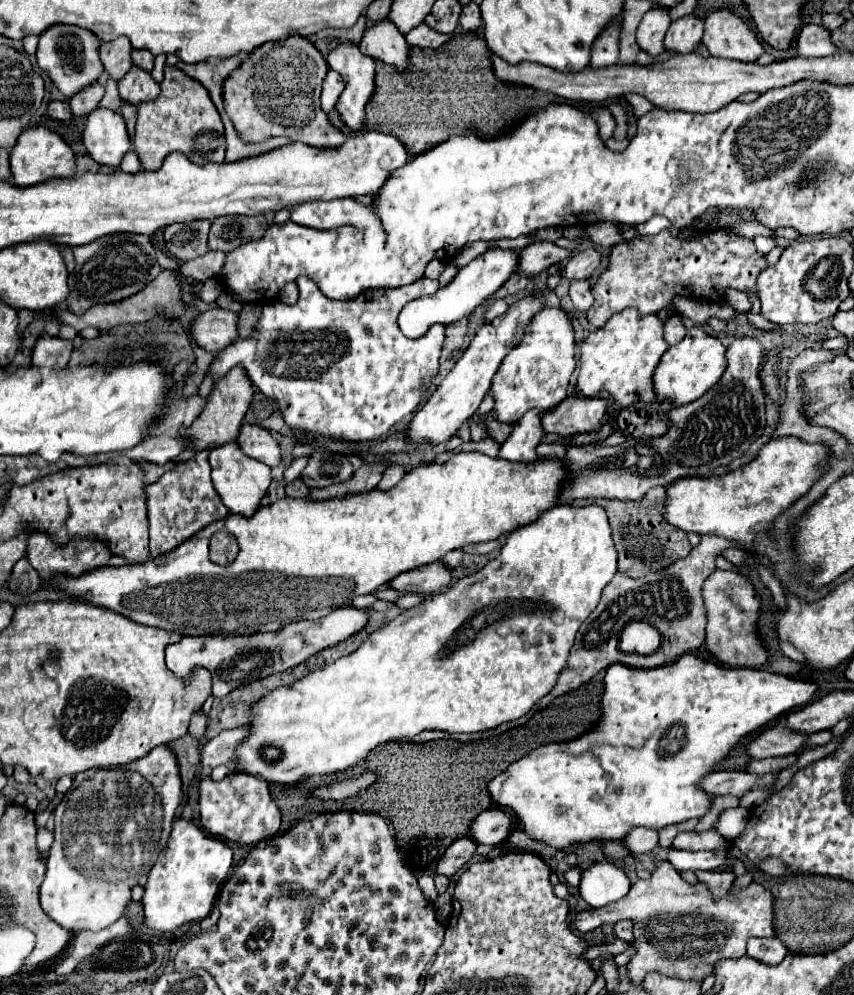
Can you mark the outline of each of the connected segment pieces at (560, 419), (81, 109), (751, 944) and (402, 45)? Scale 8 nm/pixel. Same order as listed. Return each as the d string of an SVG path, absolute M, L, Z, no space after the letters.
M570 396L542 414L544 432L558 432L566 438L582 432L594 432L606 414L606 398Z
M96 80L96 82L88 84L86 88L82 88L80 92L76 92L76 94L70 98L72 114L76 114L76 116L86 116L86 112L92 112L92 108L98 106L98 102L102 100L102 96L104 96L102 80Z
M776 936L752 938L752 940L748 940L746 954L764 964L780 964L780 960L784 960L784 956L788 954L788 948L784 948L784 944L780 944L780 940L776 940Z
M388 18L378 20L378 24L370 24L364 30L360 50L376 60L396 66L398 70L408 68L408 42Z

